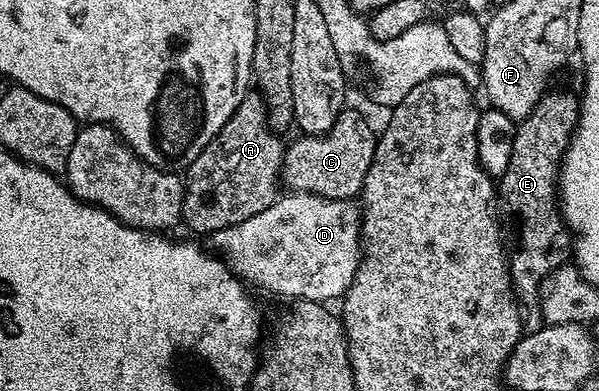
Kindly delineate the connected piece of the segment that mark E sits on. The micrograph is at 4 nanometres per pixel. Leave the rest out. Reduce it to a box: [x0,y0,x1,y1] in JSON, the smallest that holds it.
[497,90,579,332]

